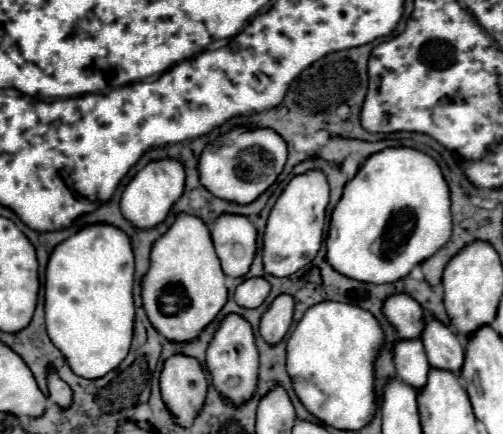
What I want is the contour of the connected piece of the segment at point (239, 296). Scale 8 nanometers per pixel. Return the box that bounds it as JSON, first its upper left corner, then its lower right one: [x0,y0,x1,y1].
[234,278,270,308]

